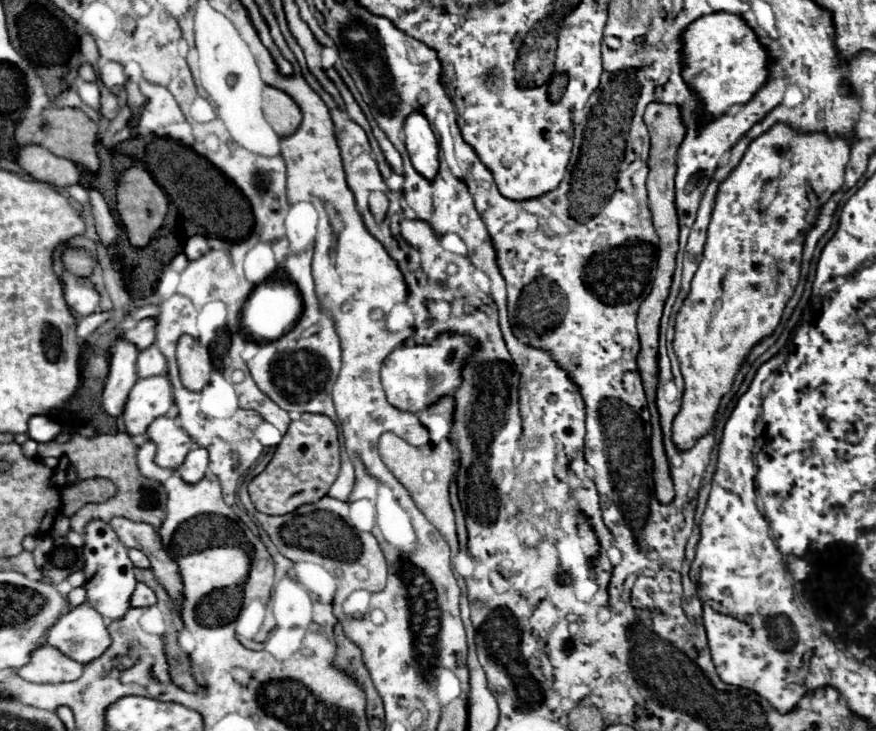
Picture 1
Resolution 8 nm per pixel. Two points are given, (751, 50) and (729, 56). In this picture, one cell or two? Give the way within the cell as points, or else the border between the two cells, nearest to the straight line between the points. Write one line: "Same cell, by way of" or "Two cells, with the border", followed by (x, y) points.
Same cell, by way of (743, 58)

